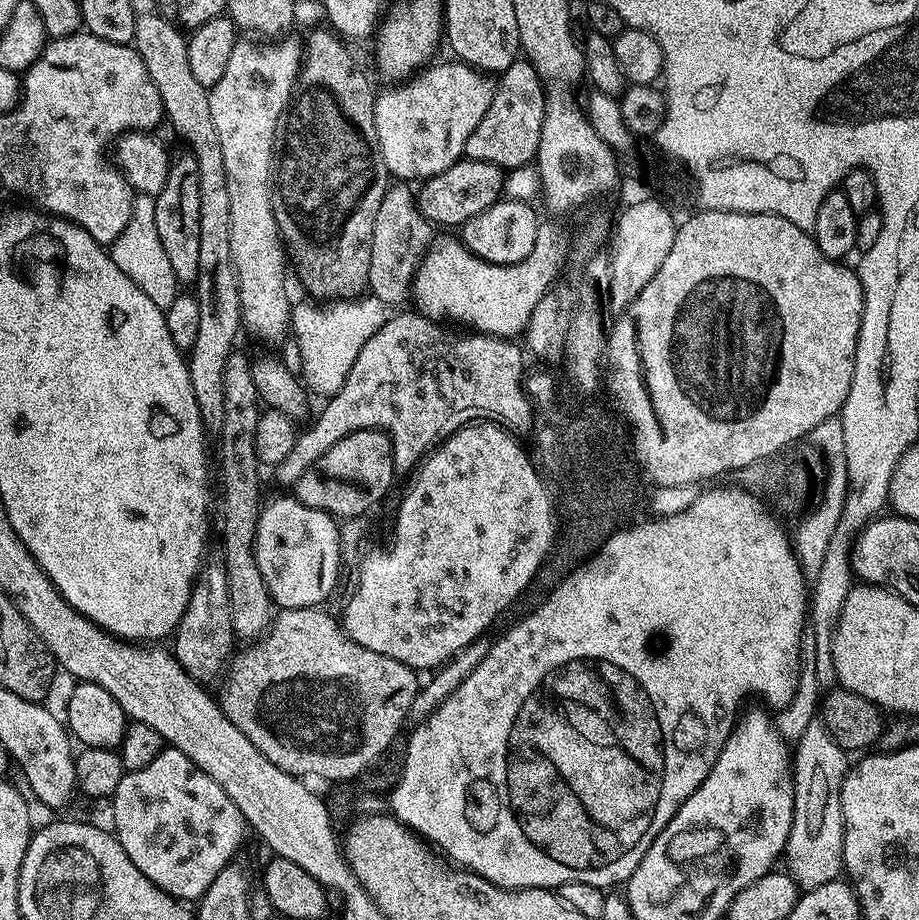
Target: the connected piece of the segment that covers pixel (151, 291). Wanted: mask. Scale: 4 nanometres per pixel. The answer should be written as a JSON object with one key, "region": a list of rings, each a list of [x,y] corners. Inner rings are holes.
{"region":[[[137,195],[133,199],[130,222],[111,244],[110,255],[114,266],[118,266],[118,270],[122,270],[122,274],[126,274],[126,278],[130,278],[130,282],[134,282],[134,286],[138,286],[138,290],[142,290],[142,294],[146,294],[146,298],[154,302],[154,306],[165,309],[178,295],[178,281],[158,238],[158,225],[154,222],[155,205],[155,196]]]}

